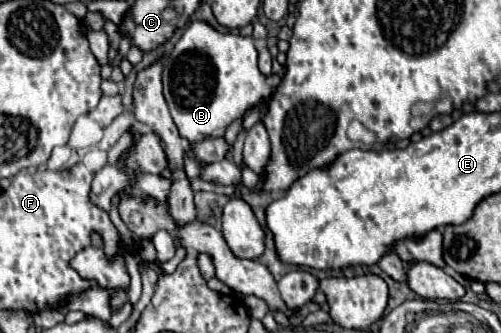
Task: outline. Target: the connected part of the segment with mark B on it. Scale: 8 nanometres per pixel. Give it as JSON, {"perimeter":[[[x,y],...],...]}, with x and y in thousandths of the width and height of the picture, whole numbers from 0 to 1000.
{"perimeter":[[[409,63],[377,69],[325,207],[325,279],[337,333],[361,411],[373,411],[381,429],[401,423],[401,411],[441,411],[453,375],[497,321],[541,297],[557,249],[557,225],[525,225],[517,213],[505,111],[461,93],[441,99]]]}

